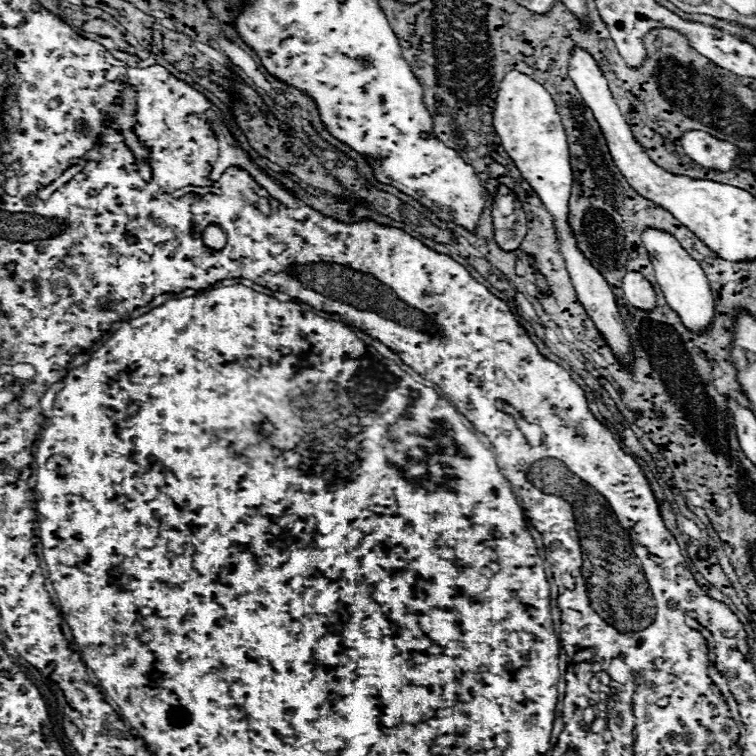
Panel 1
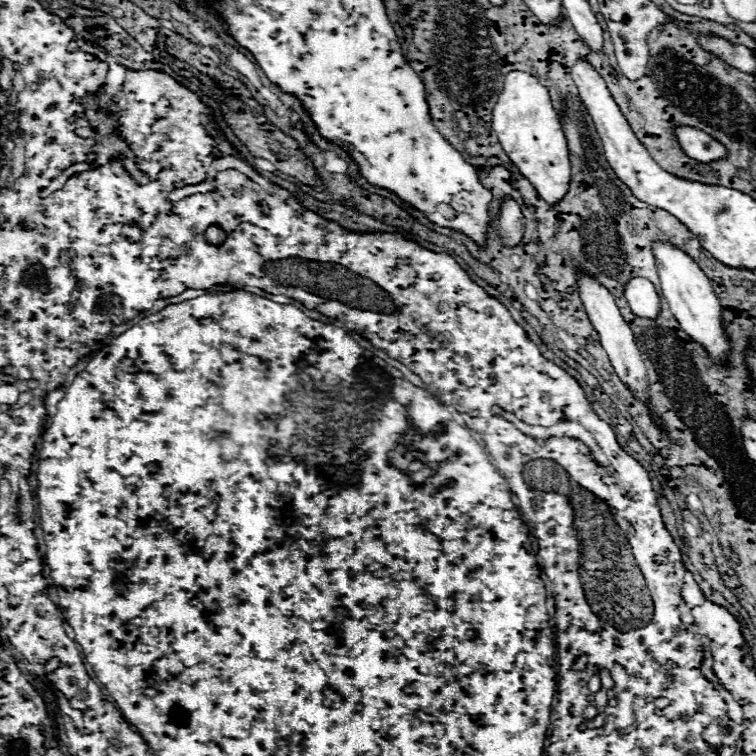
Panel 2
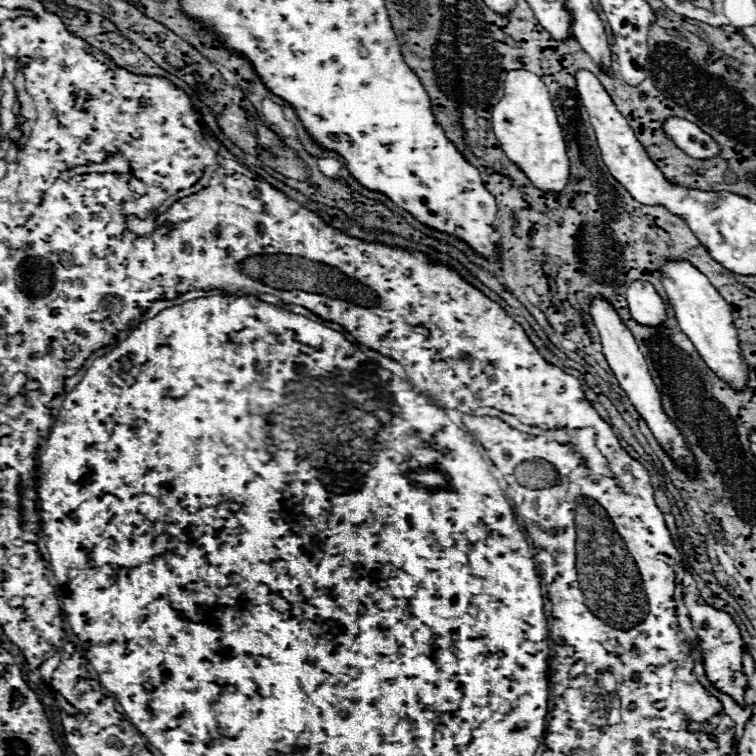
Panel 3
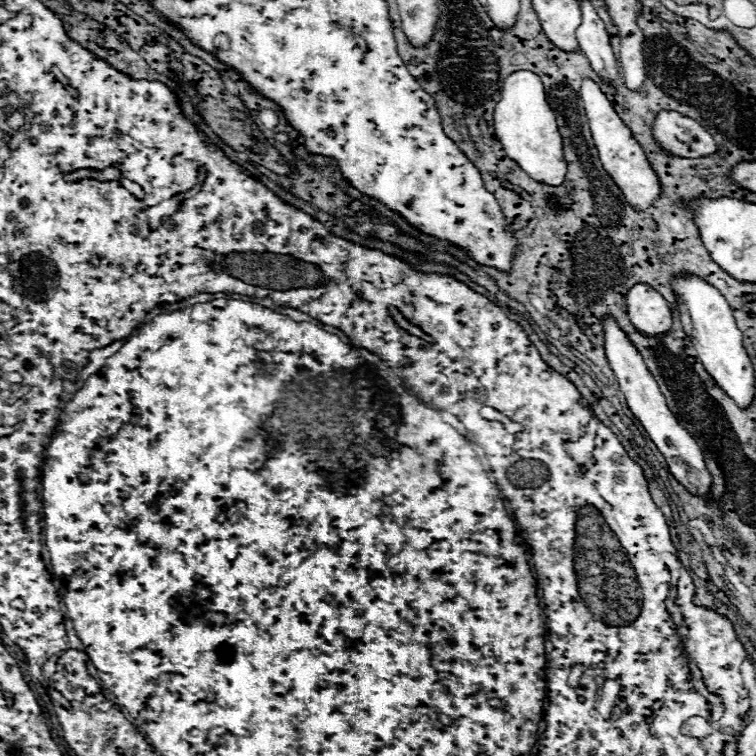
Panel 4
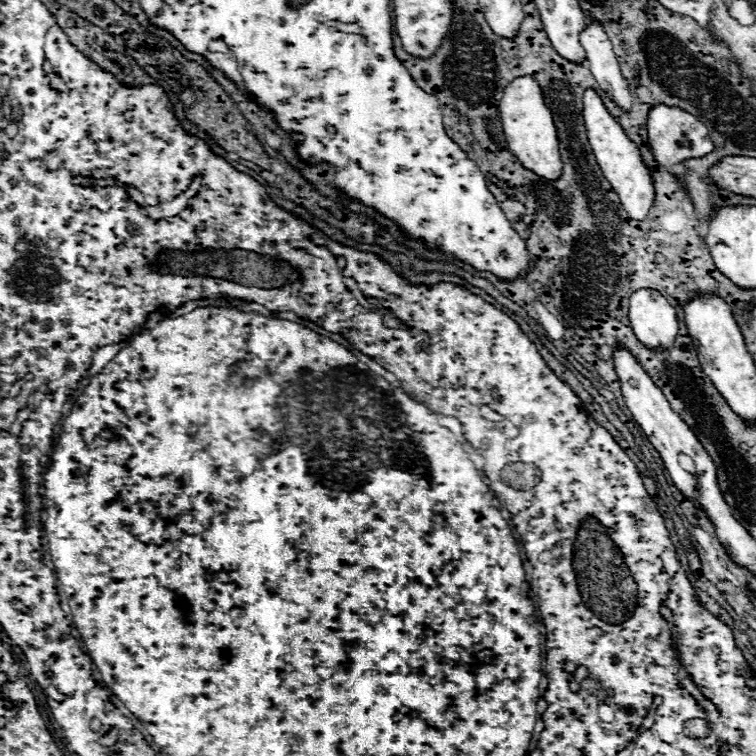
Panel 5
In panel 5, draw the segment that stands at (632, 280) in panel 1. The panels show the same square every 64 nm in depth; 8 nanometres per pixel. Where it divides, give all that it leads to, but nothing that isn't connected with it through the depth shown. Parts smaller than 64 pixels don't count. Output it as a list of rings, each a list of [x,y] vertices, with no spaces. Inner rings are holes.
[[[636,290],[630,296],[628,320],[638,342],[646,348],[672,348],[678,336],[678,316],[664,296],[656,290]]]

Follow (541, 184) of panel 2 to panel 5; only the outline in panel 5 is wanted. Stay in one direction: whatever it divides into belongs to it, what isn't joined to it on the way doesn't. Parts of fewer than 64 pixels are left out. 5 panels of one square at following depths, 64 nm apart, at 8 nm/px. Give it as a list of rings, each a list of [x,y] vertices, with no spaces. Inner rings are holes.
[[[530,76],[516,78],[512,84],[504,88],[504,98],[500,100],[498,110],[500,110],[502,124],[504,124],[508,148],[524,164],[524,168],[548,180],[558,178],[562,174],[562,160],[560,160],[560,150],[558,150],[556,126],[554,126],[550,110],[544,104],[538,82]]]

